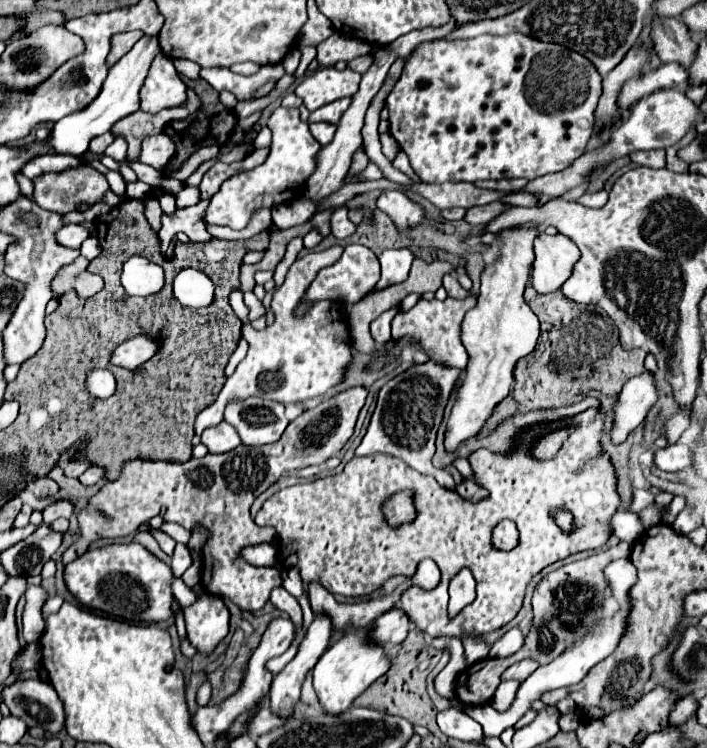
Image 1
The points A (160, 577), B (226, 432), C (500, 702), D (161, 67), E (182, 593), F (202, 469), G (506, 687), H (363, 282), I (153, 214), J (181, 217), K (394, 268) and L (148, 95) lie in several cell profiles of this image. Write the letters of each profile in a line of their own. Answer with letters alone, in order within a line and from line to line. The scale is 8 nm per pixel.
A
B
C G
D L
E
F
H
I
J
K

